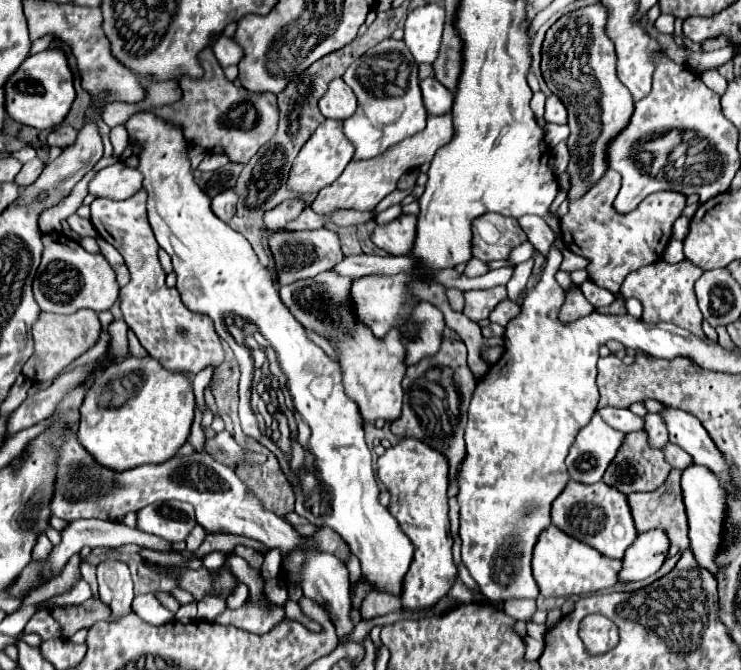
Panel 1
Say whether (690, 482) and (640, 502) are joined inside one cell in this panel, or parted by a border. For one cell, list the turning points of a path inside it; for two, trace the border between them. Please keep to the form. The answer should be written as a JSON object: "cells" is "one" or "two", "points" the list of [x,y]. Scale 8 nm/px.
{"cells":"two","points":[[682,470],[680,486],[686,516],[688,519],[688,536],[690,539],[690,549]]}

